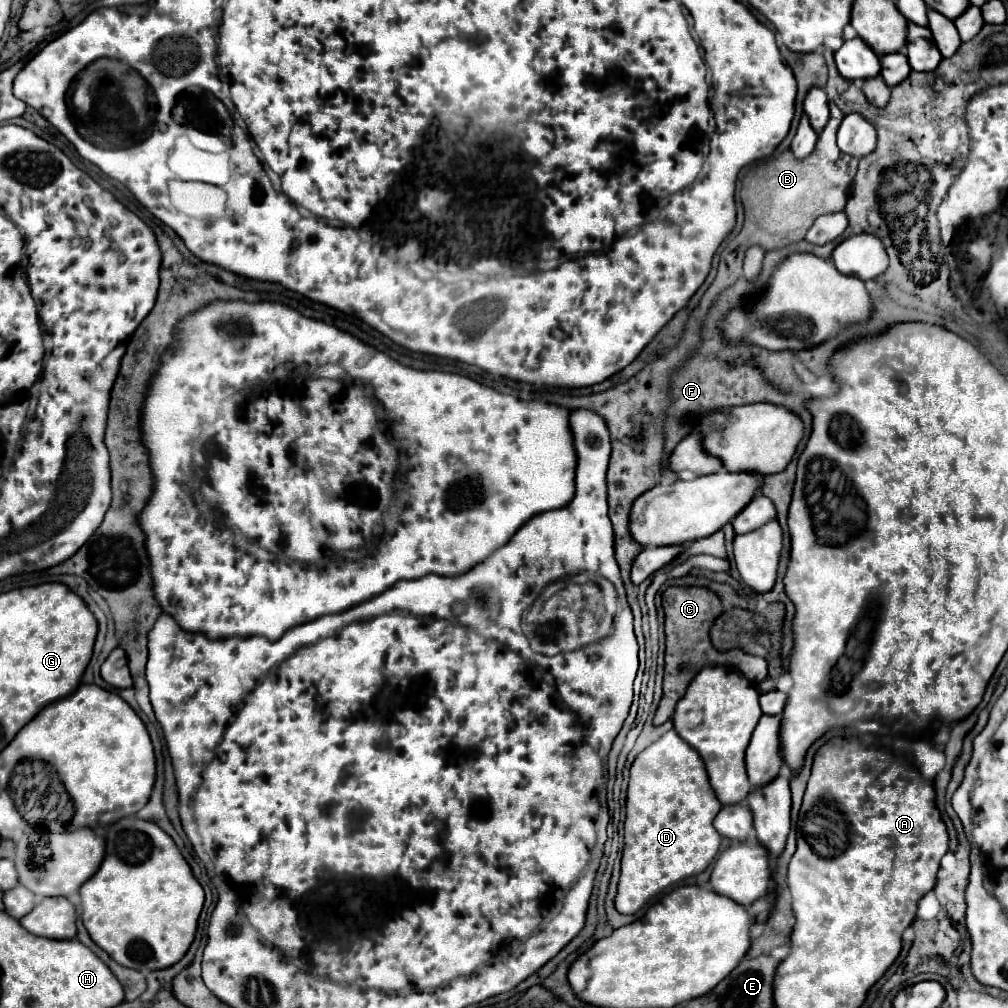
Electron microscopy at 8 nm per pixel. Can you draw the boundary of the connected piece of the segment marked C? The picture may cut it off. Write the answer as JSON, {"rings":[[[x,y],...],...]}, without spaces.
{"rings":[[[669,586],[663,592],[663,610],[665,610],[665,636],[667,636],[667,652],[665,652],[665,678],[663,678],[663,698],[659,702],[659,708],[655,712],[653,724],[659,726],[665,720],[669,720],[675,712],[677,702],[683,698],[685,690],[681,690],[681,684],[687,688],[693,676],[701,670],[701,666],[735,666],[741,670],[747,680],[753,684],[759,684],[767,676],[767,662],[761,656],[753,656],[743,652],[741,648],[733,648],[727,652],[719,652],[713,648],[709,640],[709,630],[715,622],[715,618],[723,612],[721,600],[717,594],[709,588],[699,586]]]}

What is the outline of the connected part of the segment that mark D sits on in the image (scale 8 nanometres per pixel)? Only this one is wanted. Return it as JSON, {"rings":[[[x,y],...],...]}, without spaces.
{"rings":[[[669,730],[649,748],[645,748],[631,766],[631,780],[627,790],[627,814],[625,814],[625,848],[623,848],[623,864],[619,890],[615,898],[615,908],[621,914],[639,912],[649,900],[671,888],[673,884],[701,874],[721,846],[721,836],[713,828],[713,818],[721,810],[721,802],[717,800],[705,764],[697,750],[693,750],[687,742],[683,742],[675,730]]]}

